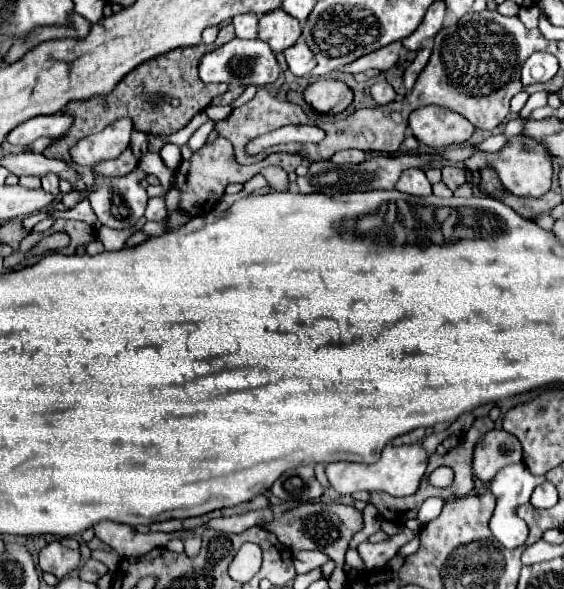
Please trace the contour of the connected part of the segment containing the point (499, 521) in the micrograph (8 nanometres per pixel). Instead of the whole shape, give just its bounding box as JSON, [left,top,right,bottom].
[489,464,545,548]

